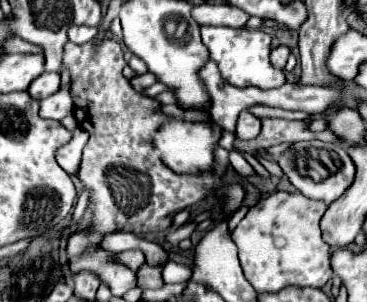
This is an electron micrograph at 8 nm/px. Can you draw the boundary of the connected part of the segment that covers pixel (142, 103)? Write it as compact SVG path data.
M103 39L97 47L95 41L89 41L85 45L75 45L67 43L65 45L65 67L71 71L73 79L73 49L79 51L79 81L73 81L73 101L75 101L75 119L81 129L85 129L91 137L83 149L83 159L81 159L81 169L79 169L79 179L85 187L91 189L91 213L93 213L93 227L89 235L73 235L67 245L67 253L71 261L85 253L87 247L85 243L97 243L101 237L107 233L115 231L127 231L135 235L143 233L157 233L163 229L163 219L171 213L179 213L185 207L191 207L199 201L203 201L213 185L229 171L229 151L221 149L219 145L215 147L215 165L211 173L175 173L171 171L157 155L153 147L155 133L167 123L167 117L159 113L161 103L153 97L145 97L139 91L133 89L127 77L123 77L123 67L125 67L124 52L121 45L115 39Z

